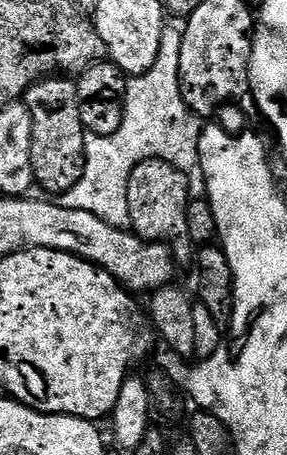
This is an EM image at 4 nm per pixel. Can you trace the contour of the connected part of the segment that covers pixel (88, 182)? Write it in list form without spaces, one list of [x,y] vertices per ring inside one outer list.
[[[168,24],[163,25],[160,36],[160,52],[156,56],[156,64],[152,64],[152,68],[148,68],[148,72],[133,75],[126,83],[126,107],[120,128],[108,136],[87,133],[84,174],[80,177],[80,182],[70,191],[57,195],[56,201],[59,206],[92,212],[92,216],[96,216],[108,224],[123,228],[129,227],[128,180],[134,169],[149,158],[159,158],[172,164],[180,172],[184,172],[190,185],[191,199],[206,198],[204,168],[200,164],[200,136],[204,129],[204,122],[199,115],[190,113],[190,109],[184,104],[184,96],[180,92],[182,32],[183,30],[180,28],[172,28]]]

